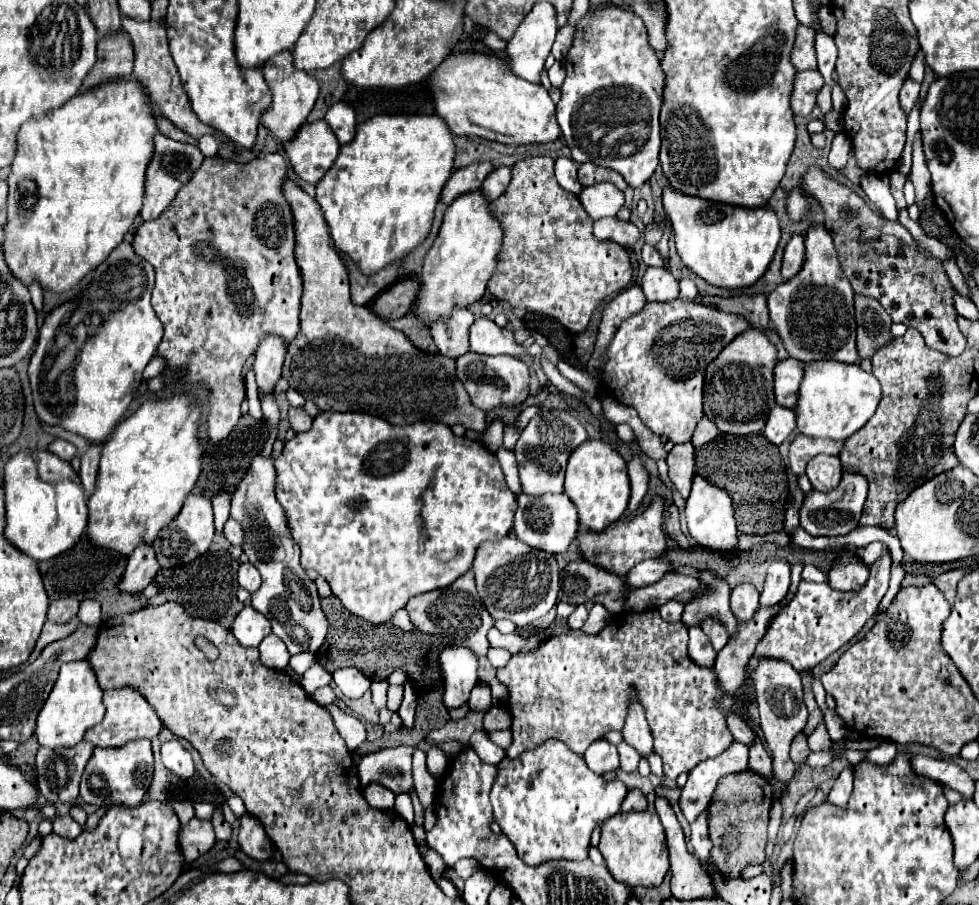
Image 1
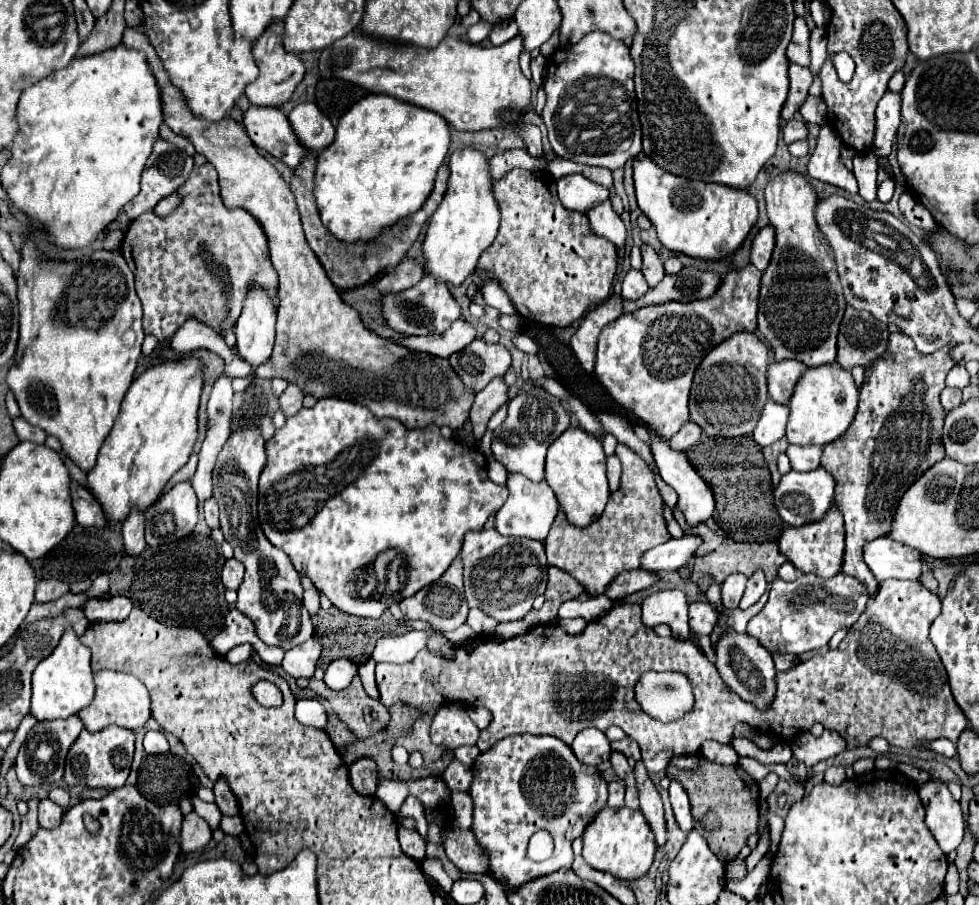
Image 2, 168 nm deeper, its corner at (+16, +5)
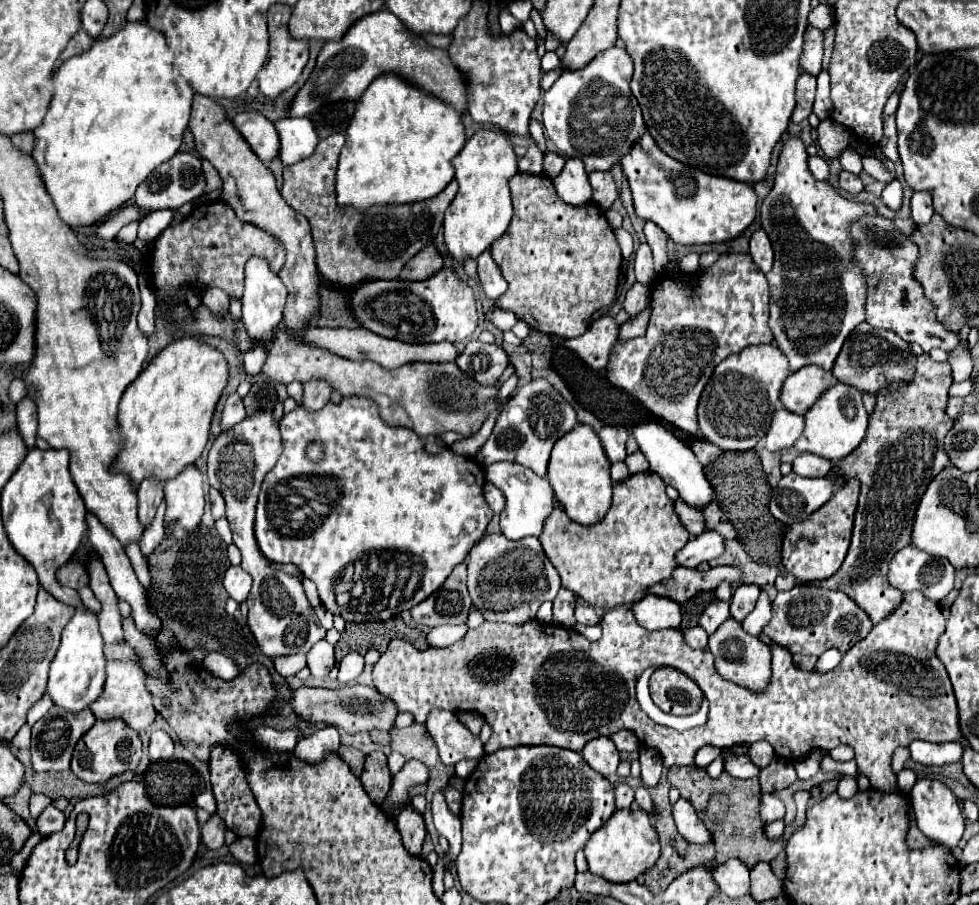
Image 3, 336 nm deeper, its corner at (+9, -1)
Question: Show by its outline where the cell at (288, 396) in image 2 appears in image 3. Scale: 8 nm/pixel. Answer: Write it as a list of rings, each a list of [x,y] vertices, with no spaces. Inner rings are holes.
[[[315,379],[315,381],[307,381],[303,385],[305,395],[303,395],[303,407],[307,409],[321,409],[325,407],[325,403],[331,397],[331,385],[327,385],[323,379]]]

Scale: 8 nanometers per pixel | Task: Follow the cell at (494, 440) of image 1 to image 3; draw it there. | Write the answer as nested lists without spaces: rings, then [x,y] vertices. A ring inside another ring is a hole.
[[[513,373],[513,375],[499,387],[499,397],[505,401],[505,399],[509,399],[509,397],[515,393],[515,389],[517,389],[517,375]]]

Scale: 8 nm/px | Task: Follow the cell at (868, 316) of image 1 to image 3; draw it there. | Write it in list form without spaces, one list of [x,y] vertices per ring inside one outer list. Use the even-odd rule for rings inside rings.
[[[861,323],[843,343],[843,349],[835,361],[835,367],[831,373],[841,381],[847,383],[861,393],[871,393],[877,395],[883,387],[891,383],[907,383],[911,377],[915,377],[915,361],[917,355],[911,351],[909,343],[899,339],[891,331],[883,329],[873,329],[867,323]]]

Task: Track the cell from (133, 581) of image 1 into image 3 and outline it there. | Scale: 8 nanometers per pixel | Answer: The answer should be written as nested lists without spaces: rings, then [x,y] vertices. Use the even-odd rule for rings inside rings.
[[[147,477],[137,487],[137,495],[139,495],[139,521],[147,527],[153,521],[159,503],[163,501],[163,483],[155,481],[155,477]]]

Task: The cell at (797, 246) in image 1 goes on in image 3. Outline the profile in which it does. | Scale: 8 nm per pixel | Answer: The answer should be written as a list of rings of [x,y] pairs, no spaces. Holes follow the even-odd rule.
[[[757,229],[751,239],[749,239],[749,253],[755,261],[755,265],[767,273],[773,265],[773,249],[771,249],[771,243],[769,243],[769,237],[763,229]]]

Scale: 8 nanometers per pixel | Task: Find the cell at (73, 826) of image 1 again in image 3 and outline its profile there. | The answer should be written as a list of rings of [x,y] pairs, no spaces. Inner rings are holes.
[[[49,805],[39,817],[37,817],[37,829],[39,829],[39,833],[45,837],[45,835],[51,835],[51,833],[55,833],[55,831],[59,831],[59,829],[63,829],[63,825],[65,825],[65,815],[63,815],[63,811],[59,811],[59,809],[55,809],[53,805]]]

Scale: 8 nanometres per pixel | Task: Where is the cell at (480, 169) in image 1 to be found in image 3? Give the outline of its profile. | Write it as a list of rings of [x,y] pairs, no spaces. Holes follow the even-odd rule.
[[[335,133],[319,141],[311,157],[285,167],[281,195],[297,213],[307,217],[315,245],[315,261],[319,273],[329,283],[353,287],[371,279],[397,279],[403,265],[435,239],[443,225],[445,209],[457,195],[457,181],[453,179],[439,195],[411,205],[343,209],[335,201],[335,169],[343,143],[345,135]]]

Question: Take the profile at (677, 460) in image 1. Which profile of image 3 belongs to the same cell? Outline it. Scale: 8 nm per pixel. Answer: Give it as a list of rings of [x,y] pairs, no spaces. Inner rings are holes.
[[[677,499],[675,501],[675,511],[679,513],[683,525],[687,527],[687,531],[691,535],[701,535],[705,531],[705,517],[703,517],[703,511],[701,509],[695,509],[691,507],[689,503],[685,503],[683,499]]]

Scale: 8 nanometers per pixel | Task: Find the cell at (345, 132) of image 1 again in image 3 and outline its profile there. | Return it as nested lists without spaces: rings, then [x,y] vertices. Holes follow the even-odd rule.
[[[309,117],[279,119],[275,121],[275,129],[279,133],[279,161],[283,165],[293,165],[307,159],[319,143]]]

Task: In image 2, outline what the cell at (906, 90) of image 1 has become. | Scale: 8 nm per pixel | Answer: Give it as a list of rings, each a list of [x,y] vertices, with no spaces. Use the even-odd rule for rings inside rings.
[[[886,91],[876,107],[876,139],[872,153],[876,157],[888,157],[892,141],[900,125],[900,93]]]

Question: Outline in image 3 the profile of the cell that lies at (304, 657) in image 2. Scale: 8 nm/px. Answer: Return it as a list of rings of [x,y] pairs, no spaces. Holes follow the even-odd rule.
[[[319,641],[307,653],[307,667],[311,669],[313,677],[325,677],[335,667],[333,647],[327,641]]]

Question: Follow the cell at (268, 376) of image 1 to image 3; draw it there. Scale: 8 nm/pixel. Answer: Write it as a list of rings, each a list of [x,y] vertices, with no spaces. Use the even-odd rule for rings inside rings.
[[[259,255],[249,257],[249,261],[245,265],[245,291],[243,291],[241,303],[243,303],[245,329],[257,343],[271,341],[271,331],[283,319],[285,297],[287,297],[287,289],[285,289],[283,281],[279,279],[279,275],[269,267],[269,261]]]

